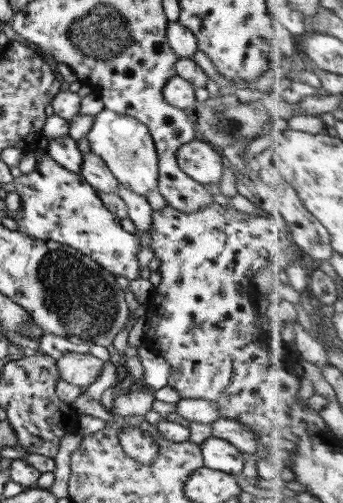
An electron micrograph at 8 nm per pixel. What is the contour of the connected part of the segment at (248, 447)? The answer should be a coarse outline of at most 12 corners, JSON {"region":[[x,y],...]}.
{"region":[[221,417],[210,424],[211,437],[258,455],[256,435],[239,422]]}

